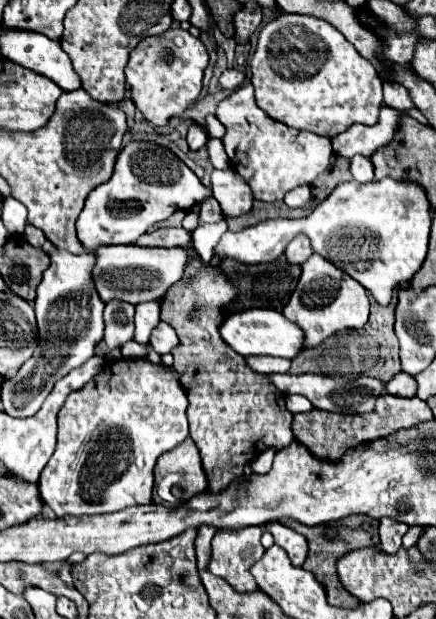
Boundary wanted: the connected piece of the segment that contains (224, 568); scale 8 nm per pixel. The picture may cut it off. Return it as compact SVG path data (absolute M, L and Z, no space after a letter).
M251 525L251 529L239 529L239 533L217 533L213 537L213 543L211 543L213 553L211 553L209 571L213 575L223 577L229 585L233 585L241 593L255 591L257 589L257 583L255 583L253 575L249 573L249 569L265 553L265 549L261 545L261 535L263 535L263 529L259 529L255 525Z

